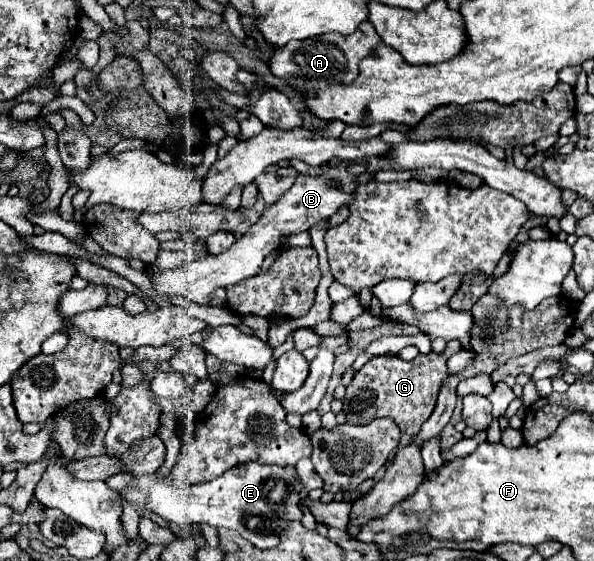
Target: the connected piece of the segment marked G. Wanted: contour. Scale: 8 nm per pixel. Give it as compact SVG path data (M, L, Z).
M447 342L447 350L441 354L427 354L417 356L411 362L401 360L395 354L385 354L371 358L347 386L347 394L343 398L343 412L347 414L349 424L365 426L375 418L389 416L395 420L399 430L407 436L417 436L423 422L433 414L437 396L439 396L439 382L447 376L447 358L461 350L459 342Z

